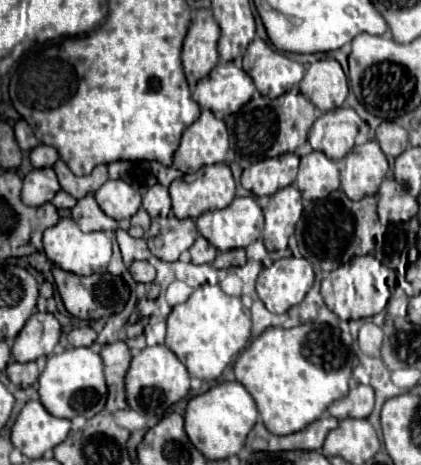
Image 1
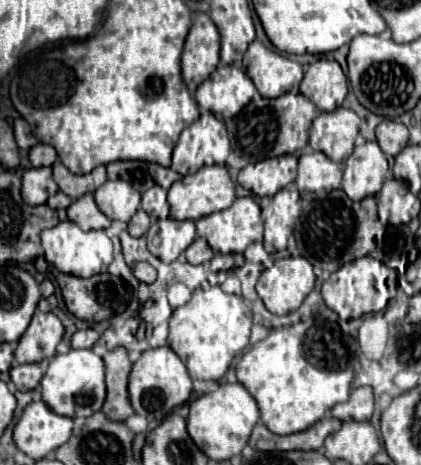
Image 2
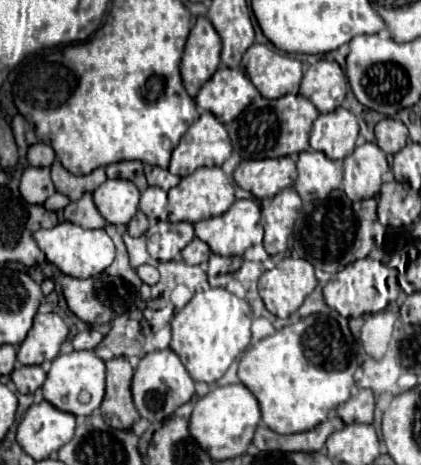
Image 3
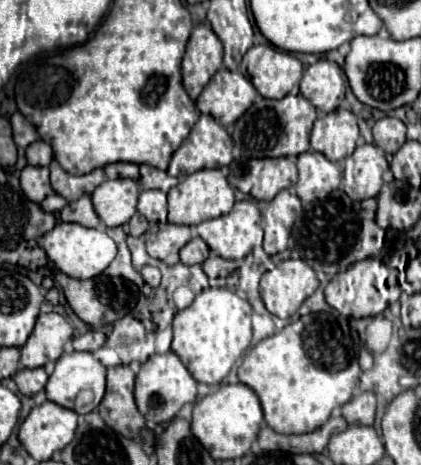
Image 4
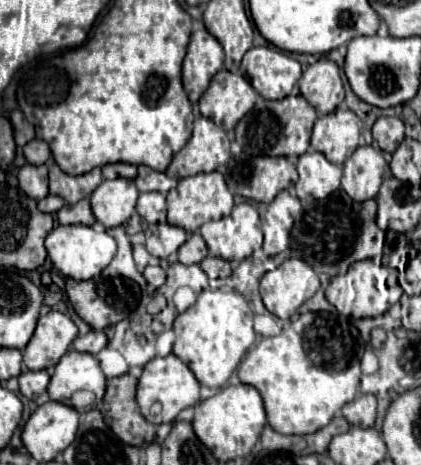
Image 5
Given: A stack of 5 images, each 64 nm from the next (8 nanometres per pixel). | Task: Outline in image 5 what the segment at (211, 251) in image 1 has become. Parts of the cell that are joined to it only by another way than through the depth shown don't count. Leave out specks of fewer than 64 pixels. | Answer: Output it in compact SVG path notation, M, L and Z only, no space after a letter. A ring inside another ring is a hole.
M198 232L190 234L188 240L178 248L178 262L182 264L198 264L208 256L208 246Z

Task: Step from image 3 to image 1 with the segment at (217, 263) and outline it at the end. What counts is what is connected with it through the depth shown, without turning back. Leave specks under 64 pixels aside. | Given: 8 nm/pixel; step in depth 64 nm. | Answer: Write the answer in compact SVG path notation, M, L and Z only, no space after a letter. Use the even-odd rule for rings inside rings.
M242 248L220 252L212 262L214 268L236 268L236 266L244 266L244 264L246 264L246 252Z

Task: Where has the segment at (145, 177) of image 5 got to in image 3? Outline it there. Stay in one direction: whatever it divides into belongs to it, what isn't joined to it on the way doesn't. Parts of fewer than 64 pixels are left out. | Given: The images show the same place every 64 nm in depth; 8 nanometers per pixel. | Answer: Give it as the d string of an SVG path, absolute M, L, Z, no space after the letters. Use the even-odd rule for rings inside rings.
M150 164L144 166L144 174L148 180L148 186L158 186L162 190L170 190L172 186L176 186L180 182L180 176L174 176L168 170L158 168L158 166L150 166Z

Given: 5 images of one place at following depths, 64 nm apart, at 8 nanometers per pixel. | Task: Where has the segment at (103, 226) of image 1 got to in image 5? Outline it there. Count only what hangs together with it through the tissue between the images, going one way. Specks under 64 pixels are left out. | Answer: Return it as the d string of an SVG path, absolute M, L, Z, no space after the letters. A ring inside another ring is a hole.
M80 200L76 204L64 204L64 208L60 208L56 212L56 216L58 216L58 224L62 224L62 226L66 226L66 224L92 226L96 222L88 200Z

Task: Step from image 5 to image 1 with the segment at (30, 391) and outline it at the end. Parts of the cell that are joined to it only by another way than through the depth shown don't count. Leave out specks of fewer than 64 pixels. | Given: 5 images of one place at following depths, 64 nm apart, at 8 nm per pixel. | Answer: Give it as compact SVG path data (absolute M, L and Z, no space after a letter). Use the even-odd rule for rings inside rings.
M10 362L8 368L6 368L6 374L10 378L10 382L18 388L28 388L28 386L34 386L38 382L38 376L40 376L40 370L34 362L26 362L26 364L20 364L20 362Z

